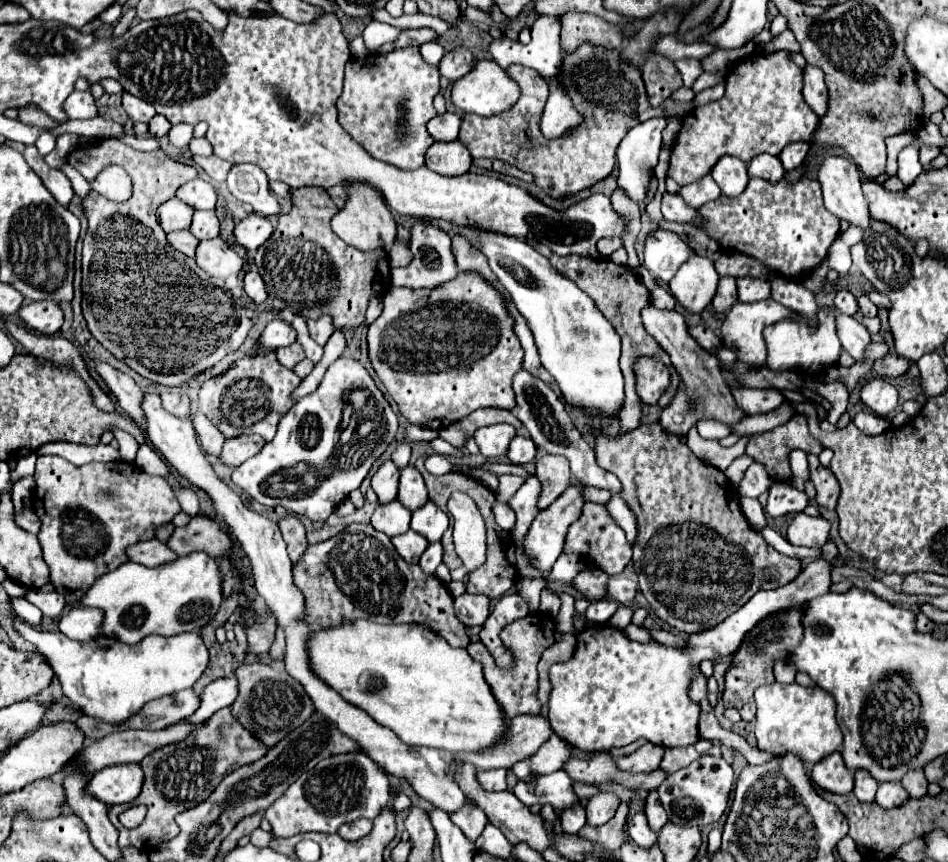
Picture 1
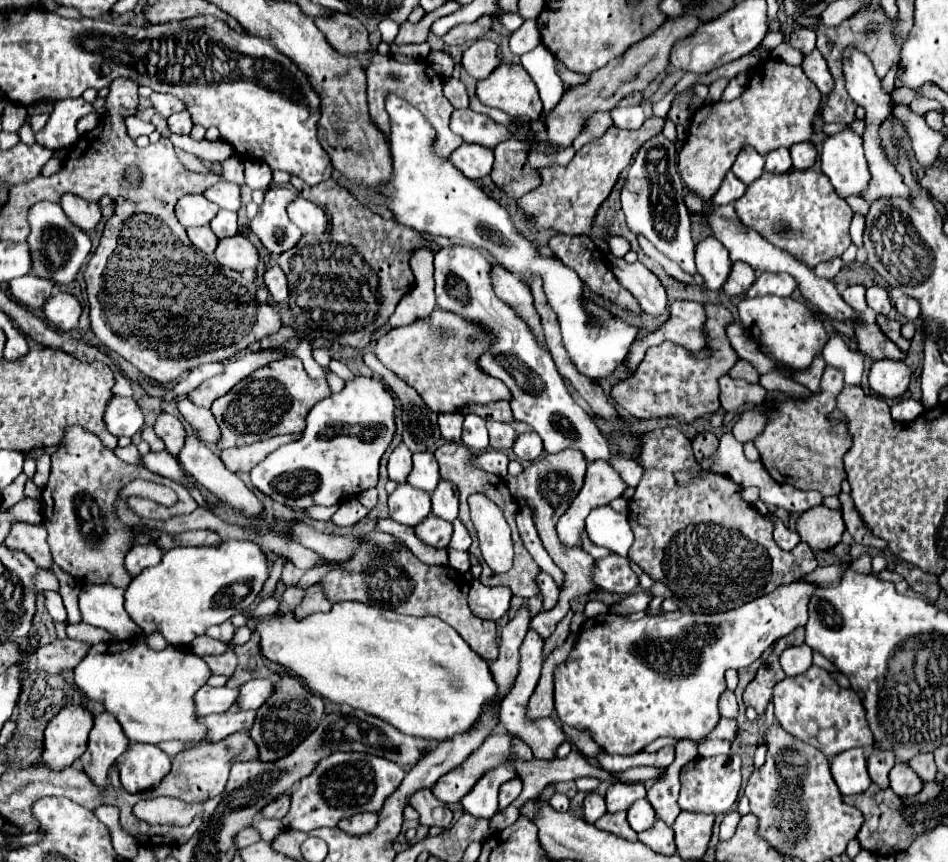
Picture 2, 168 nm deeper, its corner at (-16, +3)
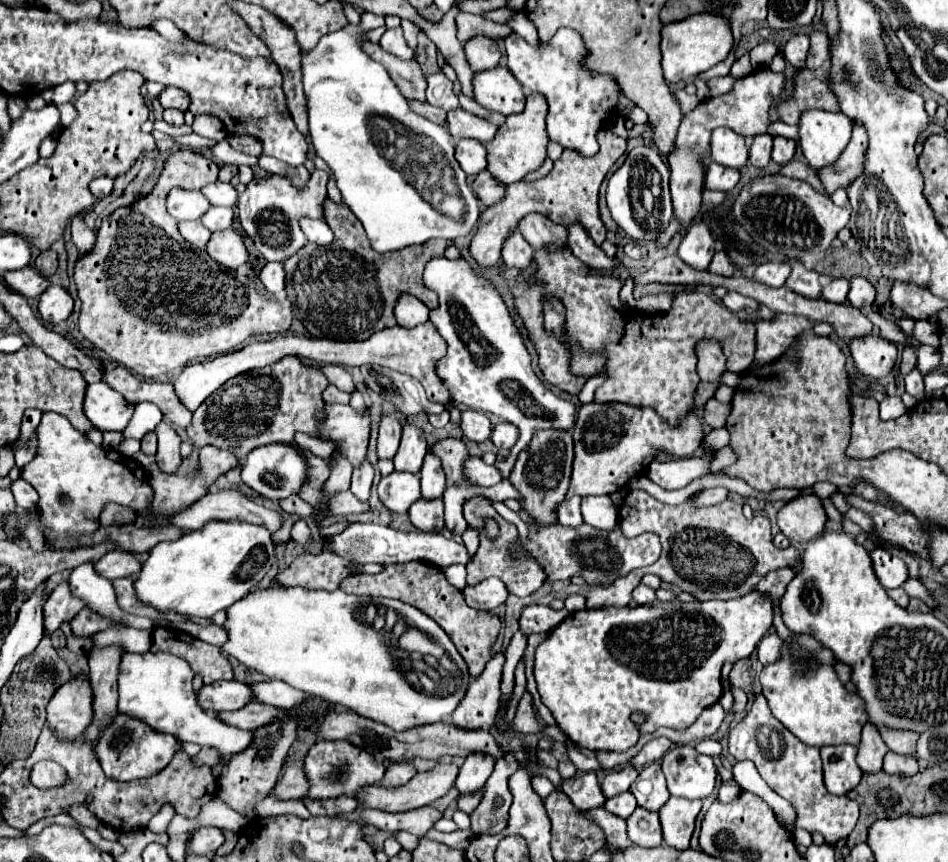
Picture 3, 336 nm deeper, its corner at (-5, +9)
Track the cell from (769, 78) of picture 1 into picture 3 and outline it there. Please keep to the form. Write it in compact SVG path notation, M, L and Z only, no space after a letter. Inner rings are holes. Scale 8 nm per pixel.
M759 68L759 70L753 70L749 76L737 80L731 92L721 94L717 98L707 98L699 102L695 110L683 116L677 138L675 138L673 154L667 156L667 162L671 168L673 208L679 220L683 222L683 226L691 224L691 220L697 216L701 206L701 190L703 190L703 180L707 170L705 160L709 158L711 132L719 126L727 126L741 136L765 134L769 128L769 108L781 98L785 84L787 84L787 78L783 72L777 74L777 72L771 72L769 68Z

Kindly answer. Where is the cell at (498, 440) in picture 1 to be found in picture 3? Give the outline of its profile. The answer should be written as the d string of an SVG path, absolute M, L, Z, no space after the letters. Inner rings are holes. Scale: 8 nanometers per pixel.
M463 410L461 420L463 420L461 430L467 440L473 440L473 442L489 440L489 434L493 432L493 424L487 418L487 414L477 412L477 410Z

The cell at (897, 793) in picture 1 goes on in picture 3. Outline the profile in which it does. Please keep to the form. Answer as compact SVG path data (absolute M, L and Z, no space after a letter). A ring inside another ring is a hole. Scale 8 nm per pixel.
M887 752L883 760L883 770L887 774L901 774L901 776L913 776L917 774L917 760L909 756L899 756L895 752Z

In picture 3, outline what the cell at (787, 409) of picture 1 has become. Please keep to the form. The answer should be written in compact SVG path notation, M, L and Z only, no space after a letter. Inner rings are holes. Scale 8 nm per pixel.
M719 428L719 430L711 430L705 438L703 444L713 446L713 450L721 450L723 446L729 444L729 430L727 428Z

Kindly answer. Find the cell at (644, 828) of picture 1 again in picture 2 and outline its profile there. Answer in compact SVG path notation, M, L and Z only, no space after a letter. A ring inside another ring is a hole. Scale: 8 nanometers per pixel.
M646 798L636 800L632 808L628 810L628 822L636 832L642 832L644 828L650 828L656 822L656 814L652 812L652 806Z

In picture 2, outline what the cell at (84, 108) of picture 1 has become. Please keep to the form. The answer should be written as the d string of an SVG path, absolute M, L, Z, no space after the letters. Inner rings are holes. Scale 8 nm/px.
M82 98L58 100L54 102L54 110L42 130L34 134L36 144L56 150L56 148L72 148L78 140L76 122L92 112L92 104Z

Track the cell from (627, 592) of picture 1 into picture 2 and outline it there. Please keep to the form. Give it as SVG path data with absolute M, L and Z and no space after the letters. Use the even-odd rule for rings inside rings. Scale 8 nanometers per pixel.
M618 554L594 560L594 582L598 588L616 594L632 594L638 588L638 576L630 568L630 560Z

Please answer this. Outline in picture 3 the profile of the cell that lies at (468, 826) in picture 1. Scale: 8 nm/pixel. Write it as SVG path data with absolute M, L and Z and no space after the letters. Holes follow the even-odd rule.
M469 754L459 768L459 776L455 782L459 794L479 792L493 772L494 764L495 760L487 754Z

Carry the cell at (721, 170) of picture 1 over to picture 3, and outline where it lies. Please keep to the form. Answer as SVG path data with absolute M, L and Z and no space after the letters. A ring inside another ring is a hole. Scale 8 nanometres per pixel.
M717 128L711 136L711 158L721 166L741 170L749 160L745 138L729 128Z

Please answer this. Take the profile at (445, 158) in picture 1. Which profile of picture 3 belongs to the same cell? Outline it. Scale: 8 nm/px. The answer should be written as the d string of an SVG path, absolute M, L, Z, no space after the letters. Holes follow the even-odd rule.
M459 140L455 158L465 174L479 174L487 166L485 146L477 140Z

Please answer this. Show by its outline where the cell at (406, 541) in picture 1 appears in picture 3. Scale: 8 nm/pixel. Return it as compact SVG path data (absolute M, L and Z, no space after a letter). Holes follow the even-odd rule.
M417 500L409 508L411 524L421 532L441 532L443 530L443 500Z

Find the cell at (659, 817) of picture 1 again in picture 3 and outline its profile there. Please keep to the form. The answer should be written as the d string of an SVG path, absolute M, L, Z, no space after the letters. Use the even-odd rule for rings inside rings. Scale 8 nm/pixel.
M655 762L645 766L643 772L637 776L637 780L633 782L631 792L641 808L657 812L671 796L665 784L665 776L661 772L661 764Z

